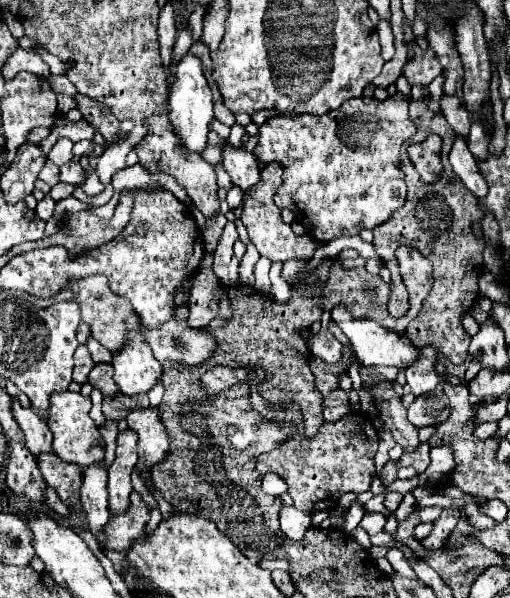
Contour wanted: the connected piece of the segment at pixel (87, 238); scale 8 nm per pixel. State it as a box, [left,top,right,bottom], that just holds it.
[16,194,132,256]

